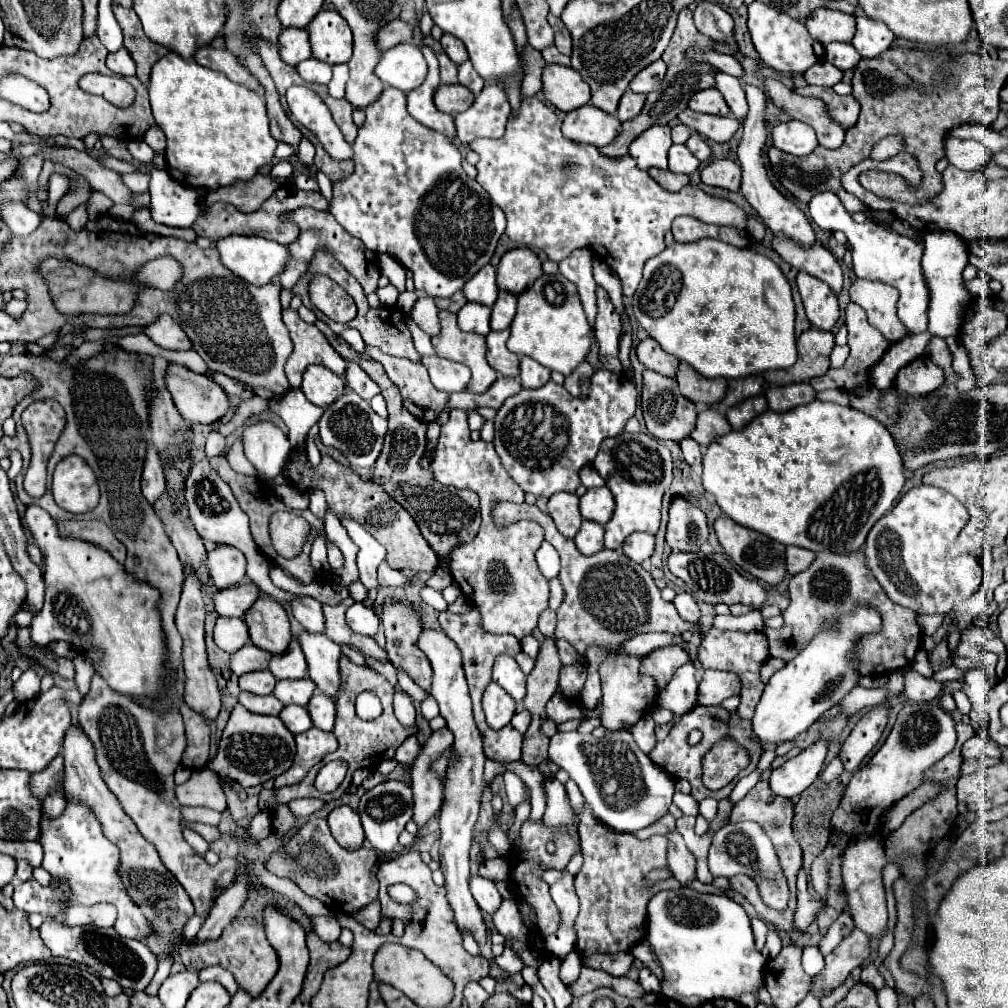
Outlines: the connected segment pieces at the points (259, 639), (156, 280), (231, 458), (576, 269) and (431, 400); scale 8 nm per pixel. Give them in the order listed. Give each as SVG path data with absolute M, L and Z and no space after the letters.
M258 599L242 619L252 643L268 653L282 653L292 641L288 615L272 599Z
M170 257L154 259L154 261L146 263L146 267L142 267L142 271L138 271L140 283L150 283L150 287L158 287L162 291L174 287L178 277L182 277L182 269Z
M236 439L236 441L232 443L230 451L226 453L226 459L228 459L228 463L230 463L230 467L232 467L234 471L256 477L254 467L248 463L248 459L246 459L246 457L244 457L244 453L242 453L242 439Z
M578 249L564 261L560 261L560 273L576 283L582 307L586 311L590 327L594 327L596 317L596 281L592 277L592 253L588 249Z
M366 347L366 353L384 365L388 377L392 379L392 383L398 385L398 389L402 393L404 407L416 419L424 419L426 423L430 423L430 419L434 419L434 415L438 415L438 411L442 409L442 403L446 403L446 399L448 399L448 393L438 391L432 385L428 371L422 363L384 355L382 351L378 351L374 347Z

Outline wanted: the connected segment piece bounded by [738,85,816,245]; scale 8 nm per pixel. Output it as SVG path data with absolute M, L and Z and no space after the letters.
M744 85L746 91L746 99L750 105L750 111L744 119L744 135L738 147L738 161L742 167L742 185L740 185L740 193L744 195L744 199L756 209L756 213L760 215L760 219L764 221L766 227L770 227L774 233L786 233L792 239L800 241L802 245L810 245L812 241L816 241L814 231L806 219L806 215L792 203L788 201L782 193L778 193L772 183L768 181L764 163L762 163L762 147L766 143L766 127L764 127L764 107L766 107L766 95L762 89L754 87L754 85Z

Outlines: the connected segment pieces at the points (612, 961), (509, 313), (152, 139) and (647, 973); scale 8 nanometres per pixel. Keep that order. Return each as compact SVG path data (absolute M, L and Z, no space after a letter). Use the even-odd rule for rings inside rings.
M600 953L593 954L588 959L582 959L586 967L594 967L594 969L604 969L608 971L610 975L614 977L620 977L620 975L626 975L632 961L634 961L634 955L632 953L616 953L616 955L600 955Z
M500 291L494 307L492 307L492 317L490 317L490 327L492 331L502 331L508 329L512 319L516 315L516 295Z
M152 127L152 131L144 135L144 141L146 141L156 153L164 153L164 149L166 149L166 137L162 135L162 129L160 129L160 127Z
M648 967L640 969L640 979L638 981L640 981L640 985L644 987L646 993L658 993L658 979Z

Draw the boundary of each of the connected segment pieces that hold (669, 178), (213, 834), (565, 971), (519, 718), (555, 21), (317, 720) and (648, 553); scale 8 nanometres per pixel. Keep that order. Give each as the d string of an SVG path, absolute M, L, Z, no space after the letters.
M650 169L648 175L668 191L680 191L682 187L686 187L690 183L688 175L676 175L676 173L664 171L664 169Z
M188 821L188 825L186 825L186 827L190 827L192 831L196 831L198 835L202 835L208 843L218 841L218 839L222 837L222 831L220 831L220 829L214 829L214 827L204 825L204 823L190 823L190 821Z
M576 951L570 952L560 966L560 978L562 982L569 986L578 979L582 962L580 955Z
M524 709L523 711L518 712L513 716L511 724L515 729L520 731L520 733L524 735L527 732L531 721L532 716L530 715L528 710Z
M548 15L548 23L554 29L554 35L556 35L554 45L558 47L558 51L564 53L564 55L570 55L572 53L572 37L570 37L570 31L566 29L566 25L554 15Z
M316 693L310 703L306 705L310 717L312 717L312 723L314 727L322 729L322 731L332 731L334 727L334 715L336 715L336 709L334 709L334 701L328 697L328 695L322 695L322 693Z
M634 533L626 543L622 545L622 551L636 563L642 563L652 557L654 553L654 537L646 533Z

